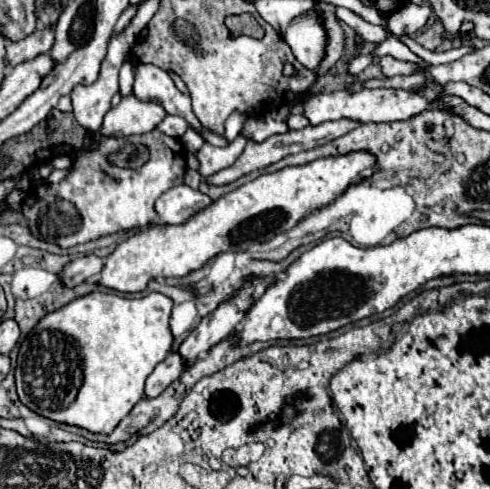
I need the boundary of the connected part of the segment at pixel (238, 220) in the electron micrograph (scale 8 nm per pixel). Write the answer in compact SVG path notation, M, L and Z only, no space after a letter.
M351 152L263 174L253 182L221 196L183 226L149 226L147 230L141 230L121 242L105 258L99 284L129 294L143 292L149 280L157 276L185 276L191 270L201 268L209 258L213 258L213 254L221 254L225 250L239 252L247 246L269 242L273 236L297 226L307 214L329 206L347 190L349 184L357 182L361 170L375 170L373 154Z

